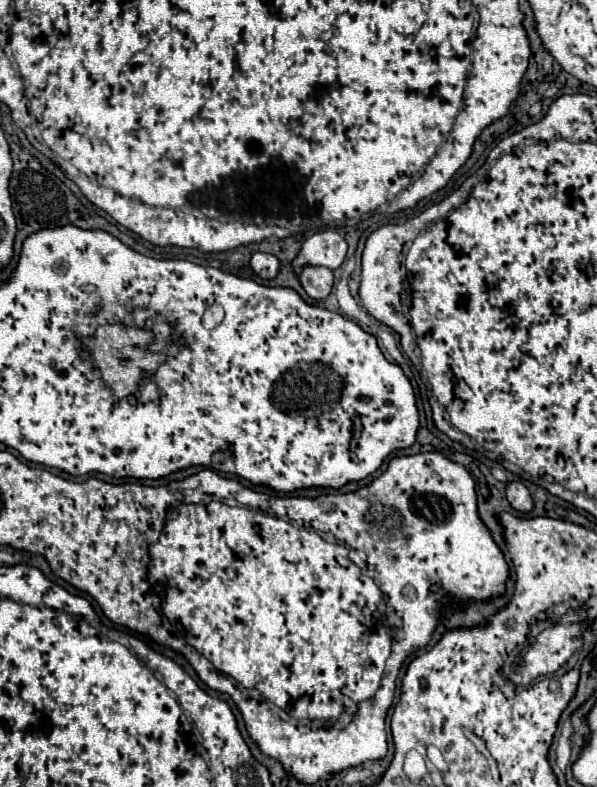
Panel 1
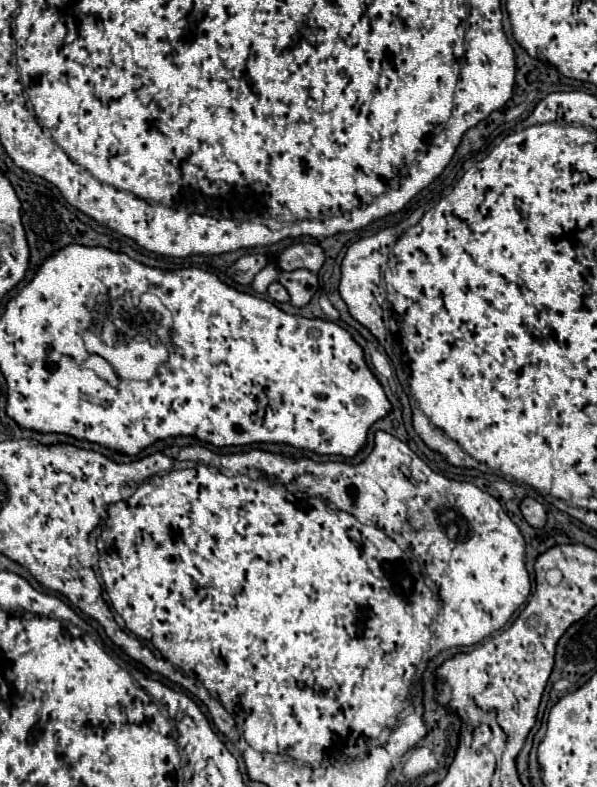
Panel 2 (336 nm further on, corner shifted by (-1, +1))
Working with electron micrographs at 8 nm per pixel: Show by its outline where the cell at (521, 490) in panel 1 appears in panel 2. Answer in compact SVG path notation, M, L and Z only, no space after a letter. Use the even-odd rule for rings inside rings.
M526 496L522 502L520 502L520 512L522 516L526 518L526 522L534 528L542 528L546 524L546 510L542 508L540 502L536 502L534 498Z

